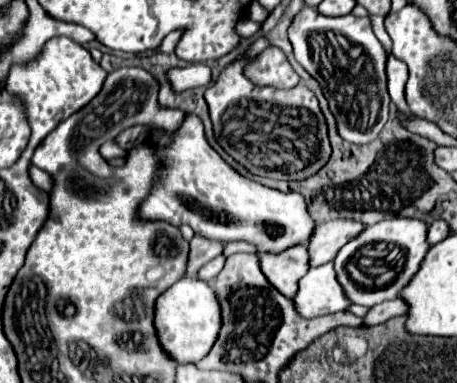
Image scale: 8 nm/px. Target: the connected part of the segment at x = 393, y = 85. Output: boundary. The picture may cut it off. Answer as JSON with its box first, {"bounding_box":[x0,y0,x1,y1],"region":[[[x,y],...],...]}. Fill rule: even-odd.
{"bounding_box":[386,54,410,114],"region":[[[387,54],[386,76],[388,76],[390,100],[398,106],[398,110],[410,114],[410,110],[406,108],[406,100],[404,100],[404,84],[408,78],[408,68],[400,60],[396,60],[392,54]]]}

